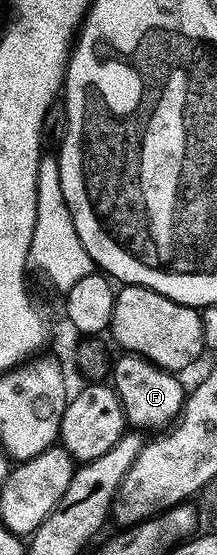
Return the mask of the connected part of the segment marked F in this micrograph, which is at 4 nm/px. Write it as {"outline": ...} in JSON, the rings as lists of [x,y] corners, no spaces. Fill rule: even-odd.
{"outline":[[[120,354],[111,365],[110,380],[124,408],[125,421],[131,427],[133,424],[136,428],[167,429],[179,417],[186,399],[186,387],[180,379],[141,356]]]}

